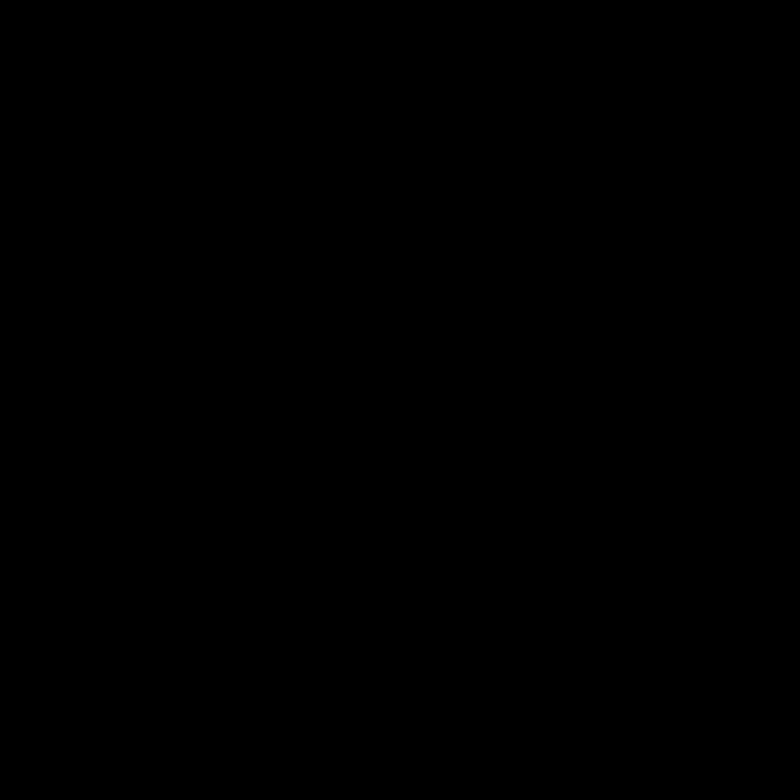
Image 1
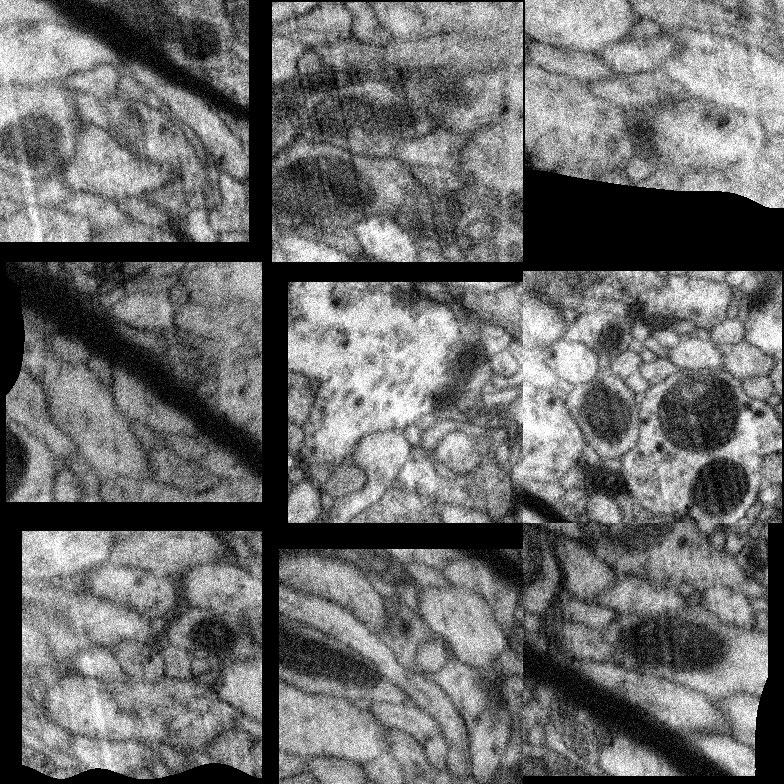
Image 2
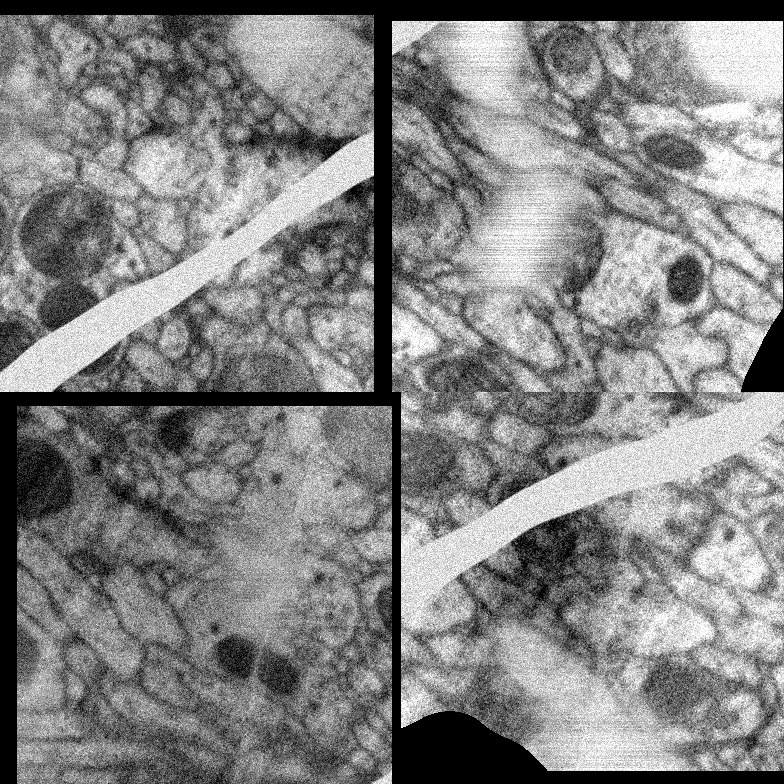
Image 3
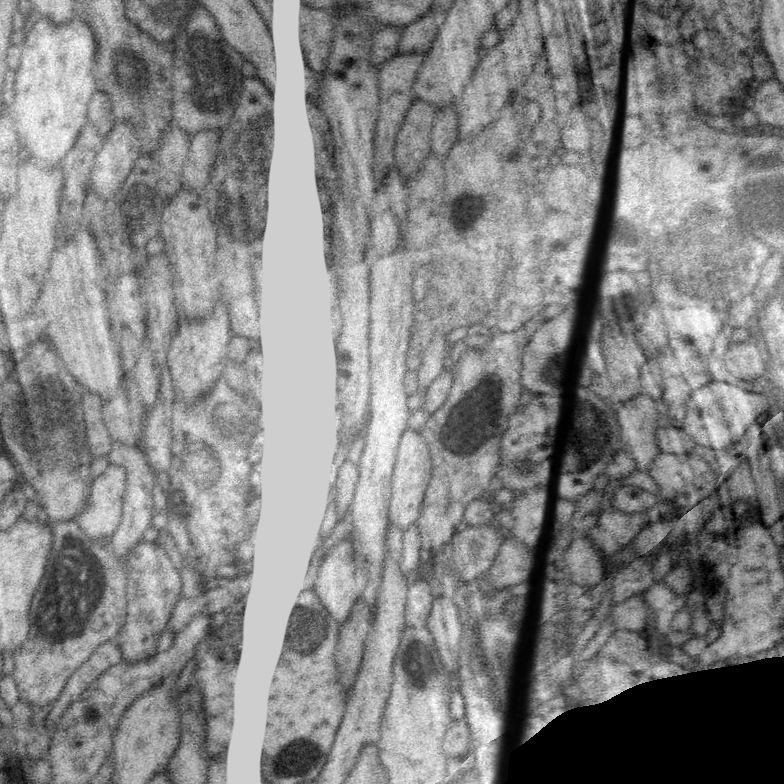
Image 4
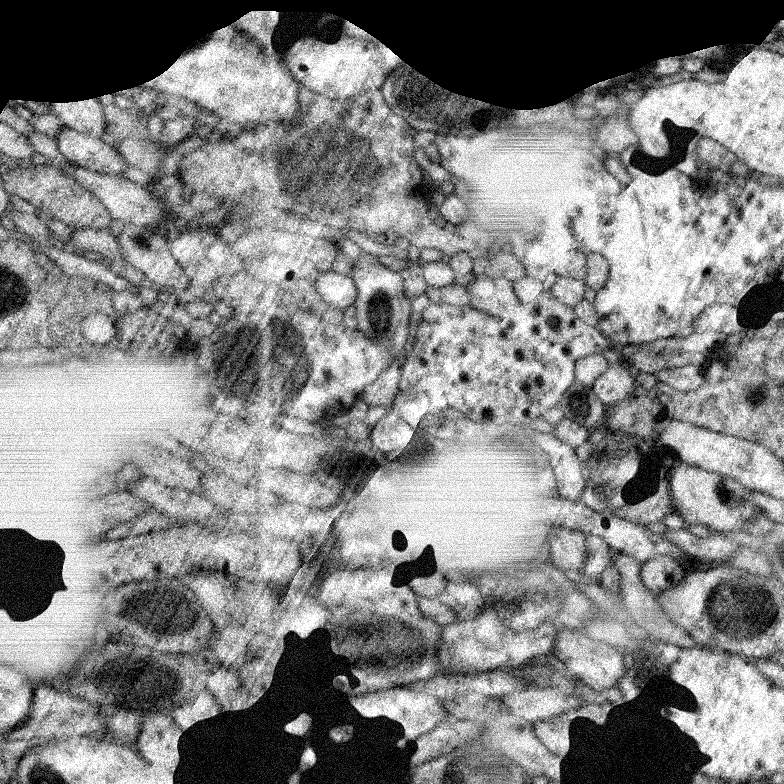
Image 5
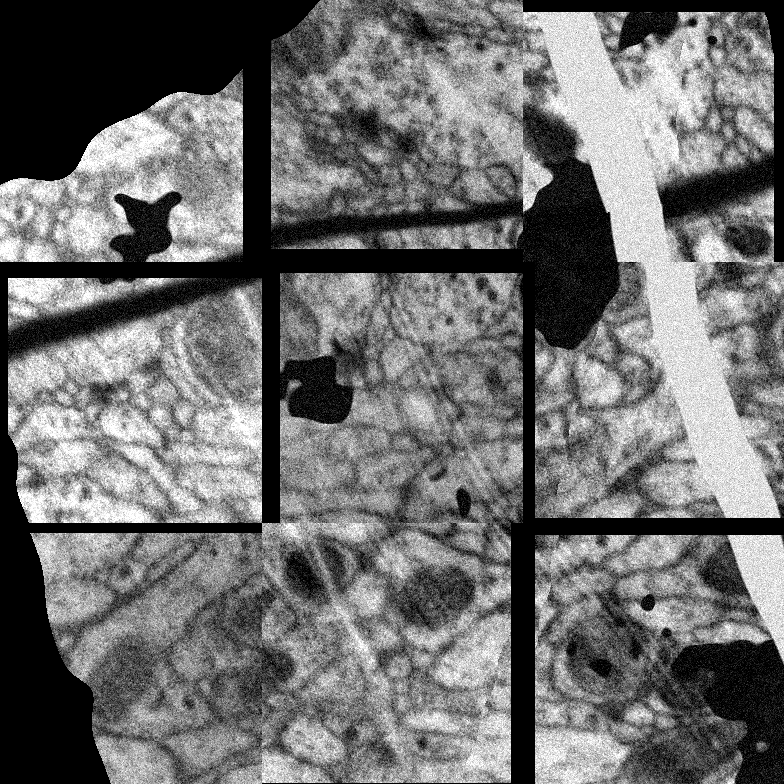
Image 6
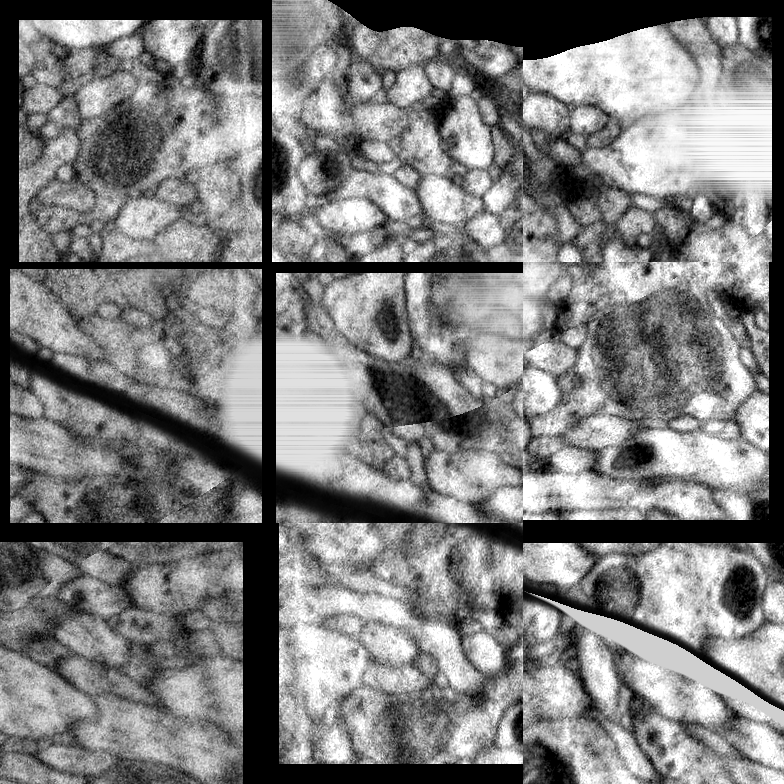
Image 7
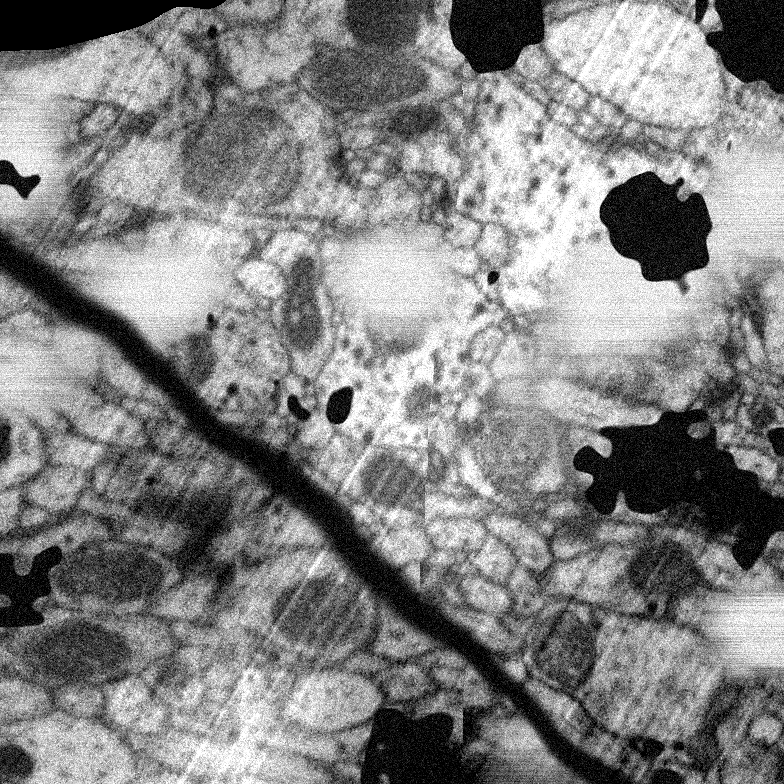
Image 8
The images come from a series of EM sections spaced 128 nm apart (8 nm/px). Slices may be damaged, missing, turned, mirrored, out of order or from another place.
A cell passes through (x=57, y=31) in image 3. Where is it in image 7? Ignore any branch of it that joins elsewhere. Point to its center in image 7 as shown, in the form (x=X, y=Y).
(x=413, y=84)

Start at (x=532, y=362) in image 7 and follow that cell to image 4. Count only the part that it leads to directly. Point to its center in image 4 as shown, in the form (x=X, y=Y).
(x=511, y=571)

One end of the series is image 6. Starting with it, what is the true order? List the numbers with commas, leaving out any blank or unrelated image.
6, 5, 8, 2, 3, 4, 7

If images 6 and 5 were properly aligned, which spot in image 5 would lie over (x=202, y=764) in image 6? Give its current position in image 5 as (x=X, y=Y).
(x=66, y=724)

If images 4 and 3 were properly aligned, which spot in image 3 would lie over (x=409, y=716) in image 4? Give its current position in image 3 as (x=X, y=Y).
(x=694, y=166)

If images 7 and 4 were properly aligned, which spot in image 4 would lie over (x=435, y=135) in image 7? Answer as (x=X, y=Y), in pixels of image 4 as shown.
(x=699, y=390)

